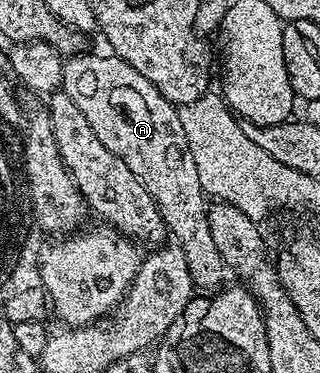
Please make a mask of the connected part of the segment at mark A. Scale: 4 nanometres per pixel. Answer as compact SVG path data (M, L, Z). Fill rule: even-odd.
M90 53L75 54L63 61L61 93L66 94L68 100L72 100L76 108L80 108L80 112L84 112L88 124L92 124L92 132L100 136L100 144L104 144L108 152L116 152L116 156L120 156L120 160L128 164L128 172L132 172L132 176L136 176L136 180L140 180L140 184L148 188L152 200L162 214L162 222L167 228L169 237L184 252L188 262L188 272L191 273L195 287L202 292L217 291L227 281L225 278L226 274L228 275L228 268L216 248L216 243L212 241L212 228L208 228L208 195L202 190L196 163L192 152L189 151L184 129L181 128L179 107L162 98L155 86L144 80L144 76L140 76L140 72L132 68L132 64L109 53L106 53L107 55Z

